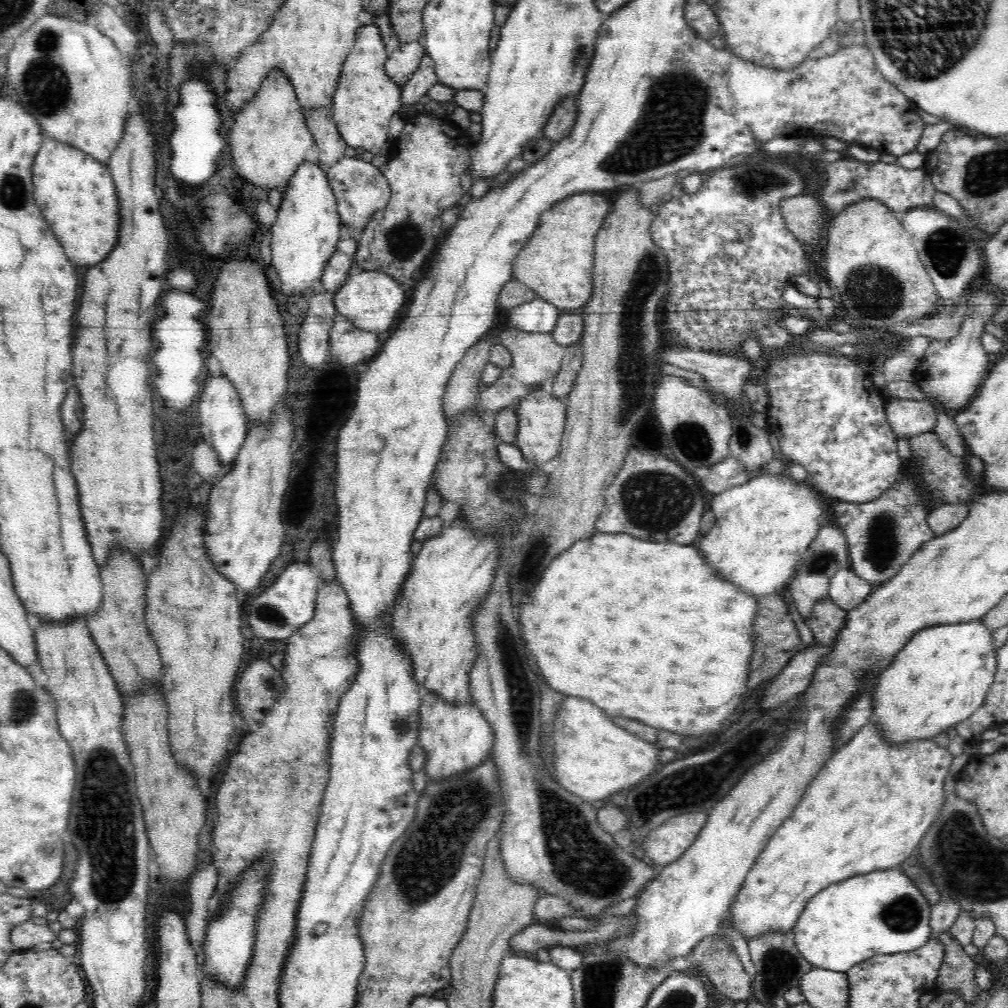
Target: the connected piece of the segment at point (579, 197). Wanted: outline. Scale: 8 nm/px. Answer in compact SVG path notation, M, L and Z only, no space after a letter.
M596 192L576 193L565 200L556 202L554 206L540 215L536 230L520 249L518 256L512 263L513 276L527 287L530 287L535 297L562 308L567 312L580 310L590 298L593 283L591 282L591 268L595 252L595 236L600 230L606 215L612 210L612 202L596 194Z

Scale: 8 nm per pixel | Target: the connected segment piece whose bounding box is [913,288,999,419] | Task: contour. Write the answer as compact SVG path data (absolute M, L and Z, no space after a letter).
M978 288L971 295L972 298L967 304L966 318L959 327L958 336L950 340L932 340L913 374L914 382L926 394L926 400L930 399L933 405L941 407L952 419L970 397L976 396L980 384L990 370L988 353L980 344L980 336L984 334L986 322L996 314L999 305L996 303L996 296L986 288Z

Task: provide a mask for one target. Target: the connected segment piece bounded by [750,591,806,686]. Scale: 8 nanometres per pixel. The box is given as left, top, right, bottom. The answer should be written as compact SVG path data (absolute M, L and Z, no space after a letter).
M783 591L768 595L756 596L758 598L758 606L760 606L760 616L756 618L756 652L752 656L752 666L758 666L756 672L752 672L750 682L756 686L760 684L766 676L778 675L787 665L788 661L799 651L806 646L800 633L792 621L792 617L788 613L786 601L782 600Z

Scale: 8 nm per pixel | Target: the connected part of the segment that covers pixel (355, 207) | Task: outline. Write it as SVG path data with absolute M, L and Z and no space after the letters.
M356 157L341 158L330 167L325 168L329 187L336 197L336 210L341 220L341 226L354 226L358 232L364 231L370 216L384 209L391 198L391 190L380 167L374 167L371 162L362 161Z

